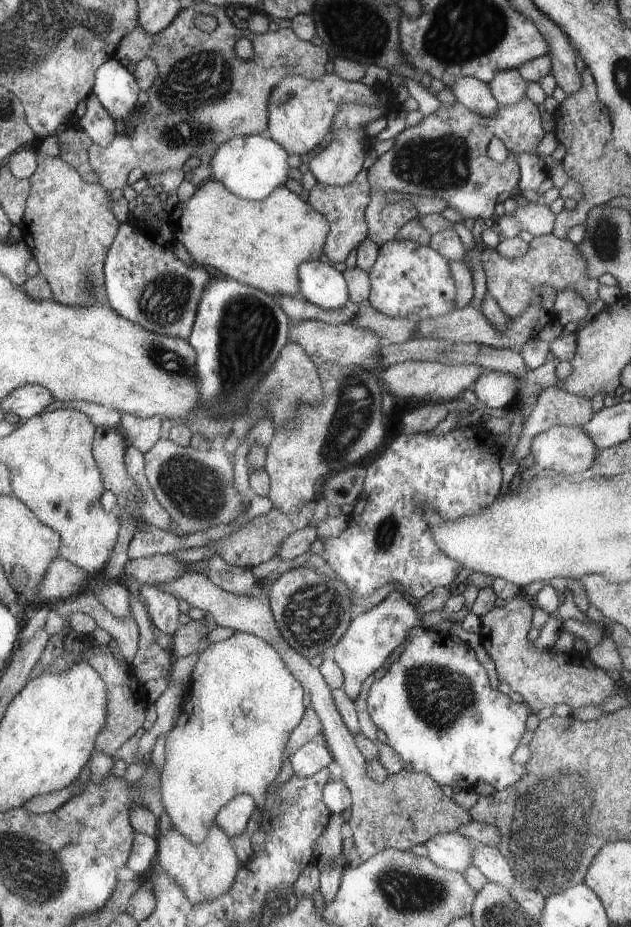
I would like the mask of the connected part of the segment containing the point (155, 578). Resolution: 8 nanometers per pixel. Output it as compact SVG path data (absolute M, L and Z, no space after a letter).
M151 556L151 558L137 558L129 562L129 574L131 578L137 580L137 584L167 584L179 578L179 574L185 572L195 572L203 574L207 568L205 562L195 562L195 564L181 564L173 556Z

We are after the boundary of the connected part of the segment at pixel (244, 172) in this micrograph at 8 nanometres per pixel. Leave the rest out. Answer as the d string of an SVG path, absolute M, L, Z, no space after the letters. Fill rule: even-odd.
M233 136L215 150L215 154L209 160L209 172L215 180L219 180L227 192L233 196L239 196L243 200L263 200L267 194L271 194L277 186L285 184L287 180L287 154L285 150L275 144L275 140L267 140L263 136Z

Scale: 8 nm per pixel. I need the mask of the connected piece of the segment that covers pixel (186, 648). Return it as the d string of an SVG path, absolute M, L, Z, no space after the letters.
M189 620L183 626L177 626L177 630L171 636L171 656L173 658L185 658L189 654L201 654L207 650L209 640L207 634L211 632L209 620Z

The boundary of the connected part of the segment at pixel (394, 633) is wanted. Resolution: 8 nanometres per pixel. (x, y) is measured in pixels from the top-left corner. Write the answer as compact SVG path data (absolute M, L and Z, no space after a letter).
M389 592L383 602L379 602L371 610L355 616L351 620L347 634L343 634L343 638L339 638L339 642L333 646L333 652L331 652L331 660L343 674L345 698L349 698L351 702L357 700L365 678L371 676L377 668L381 668L385 664L385 660L393 654L393 650L405 642L407 632L411 628L421 628L421 616L417 616L415 606L409 604L407 596L403 596L399 592Z

